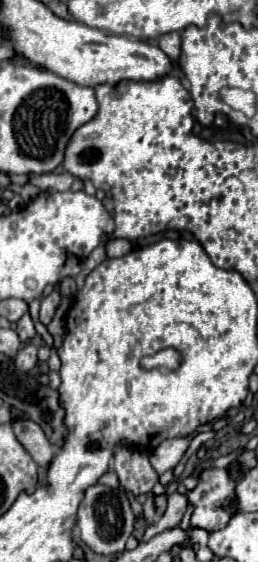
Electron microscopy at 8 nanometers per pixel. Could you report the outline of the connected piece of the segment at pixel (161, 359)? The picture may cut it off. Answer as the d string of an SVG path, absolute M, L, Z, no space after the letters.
M163 349L151 357L141 359L141 367L145 367L145 369L153 369L153 367L177 369L177 363L179 363L179 355L175 349Z

